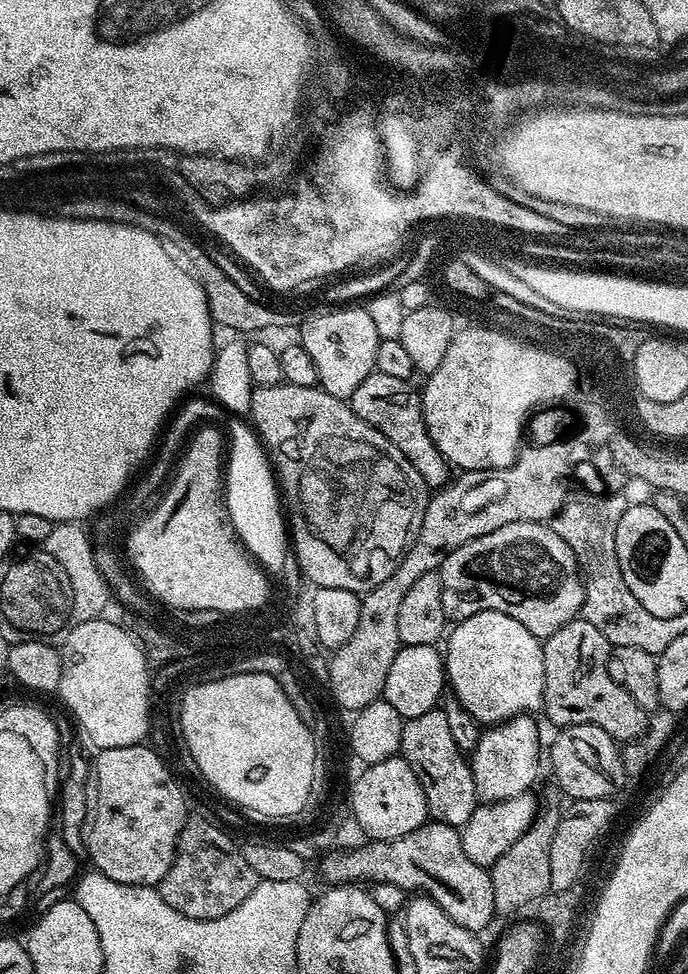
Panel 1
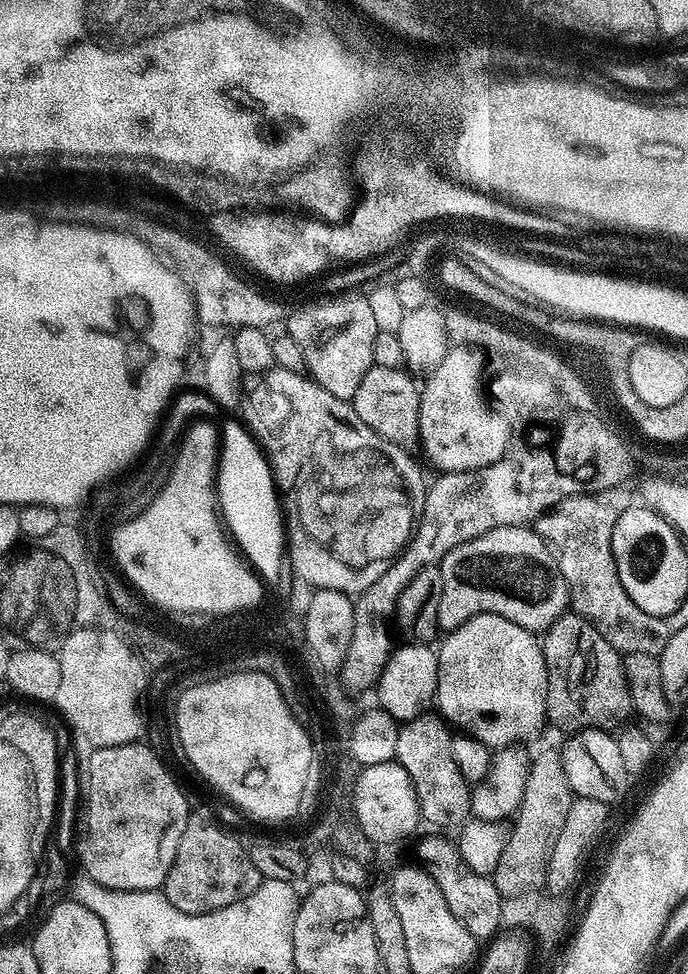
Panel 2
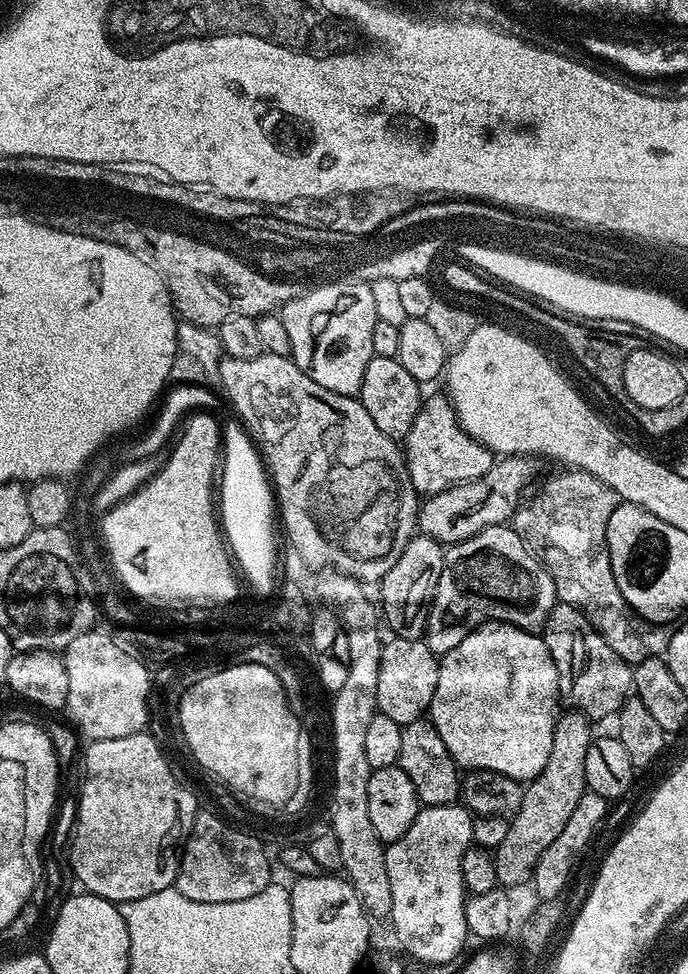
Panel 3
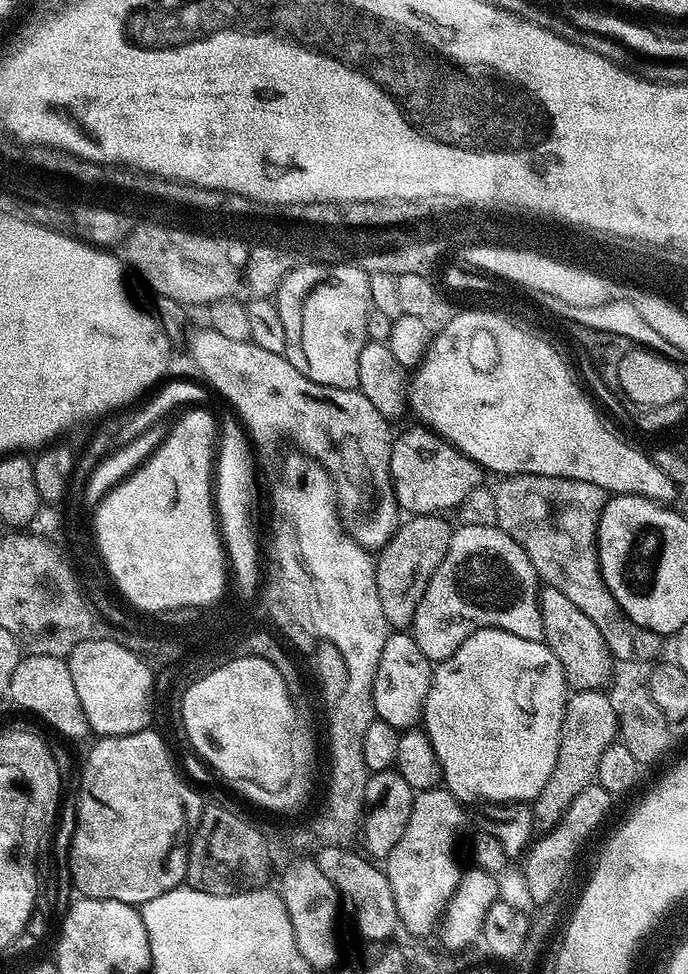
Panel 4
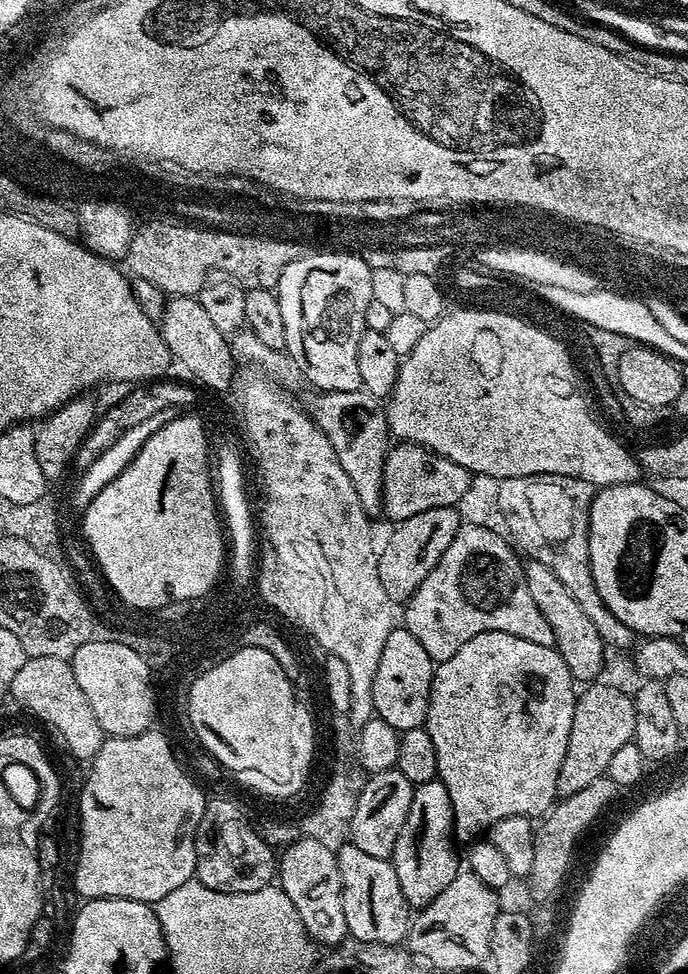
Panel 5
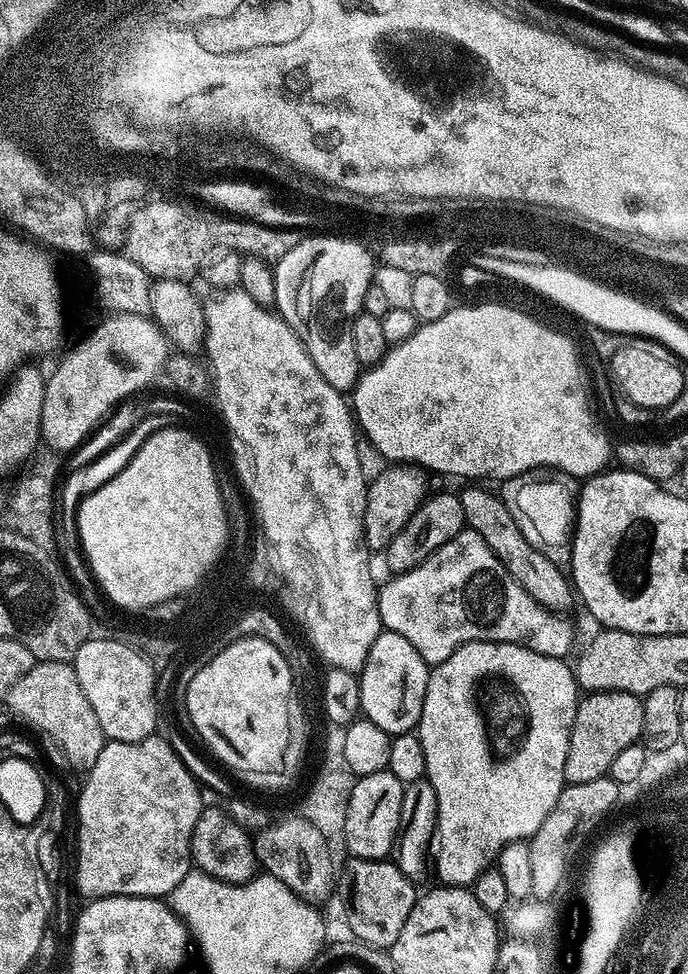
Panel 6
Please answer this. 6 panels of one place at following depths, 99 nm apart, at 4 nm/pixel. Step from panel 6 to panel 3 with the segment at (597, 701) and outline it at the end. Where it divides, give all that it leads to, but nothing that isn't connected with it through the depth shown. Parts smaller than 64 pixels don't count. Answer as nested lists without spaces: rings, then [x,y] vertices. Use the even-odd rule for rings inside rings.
[[[568,710],[565,713],[554,726],[554,746],[550,746],[550,758],[546,758],[542,774],[527,781],[520,809],[508,820],[506,838],[502,838],[494,850],[497,885],[508,890],[531,881],[538,860],[542,854],[546,854],[546,846],[550,846],[550,842],[562,834],[570,814],[574,814],[578,806],[578,798],[582,798],[588,787],[586,750],[594,739],[593,725],[582,712]]]

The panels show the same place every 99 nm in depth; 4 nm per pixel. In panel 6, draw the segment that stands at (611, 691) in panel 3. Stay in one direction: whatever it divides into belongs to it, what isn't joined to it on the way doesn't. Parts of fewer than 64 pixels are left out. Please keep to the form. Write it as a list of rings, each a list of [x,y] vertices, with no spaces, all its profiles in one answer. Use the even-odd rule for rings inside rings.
[[[468,486],[465,492],[459,493],[465,525],[471,531],[478,533],[482,542],[490,546],[490,550],[494,550],[502,566],[506,566],[509,574],[520,583],[522,590],[526,590],[526,594],[530,594],[530,598],[534,598],[534,602],[549,608],[551,612],[567,613],[566,610],[571,606],[572,600],[574,604],[574,585],[566,575],[565,569],[550,562],[545,554],[539,553],[522,536],[521,530],[518,530],[518,522],[514,522],[510,510],[499,495],[495,491],[487,492],[484,488],[487,487]]]

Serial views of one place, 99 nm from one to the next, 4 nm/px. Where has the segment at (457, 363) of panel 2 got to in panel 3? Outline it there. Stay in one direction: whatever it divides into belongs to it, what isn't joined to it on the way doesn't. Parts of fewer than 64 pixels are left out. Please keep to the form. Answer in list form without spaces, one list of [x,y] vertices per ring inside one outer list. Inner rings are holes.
[[[444,394],[423,397],[414,418],[414,426],[410,426],[410,434],[402,441],[402,451],[410,482],[414,482],[417,493],[424,498],[455,484],[467,484],[470,480],[482,478],[482,474],[486,474],[486,470],[490,470],[494,463],[493,452],[489,448],[483,448],[473,436],[466,434]]]

